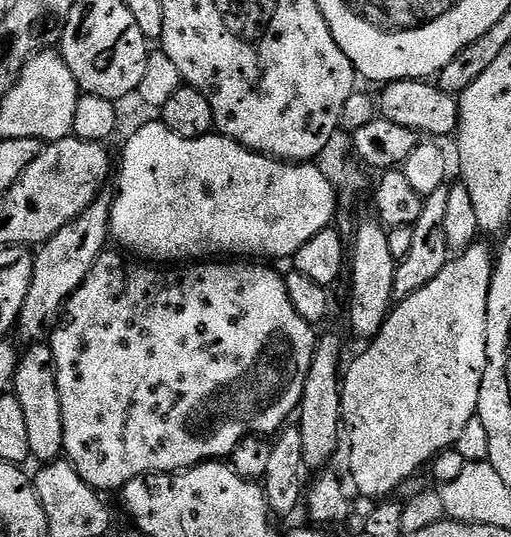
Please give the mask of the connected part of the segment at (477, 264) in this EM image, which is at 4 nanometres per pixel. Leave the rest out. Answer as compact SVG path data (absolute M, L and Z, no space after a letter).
M476 241L467 251L461 252L457 257L451 258L449 263L424 285L424 289L416 289L408 298L401 300L391 310L389 317L384 321L380 333L375 339L365 344L366 351L362 351L345 368L341 376L342 384L342 421L345 430L350 430L350 479L358 490L359 496L375 501L381 500L381 495L390 495L401 488L406 479L413 479L419 474L422 466L429 464L442 451L449 451L454 443L470 427L470 422L475 422L480 401L480 385L486 372L486 314L488 313L488 293L490 292L490 279L494 275L495 260L492 251Z

